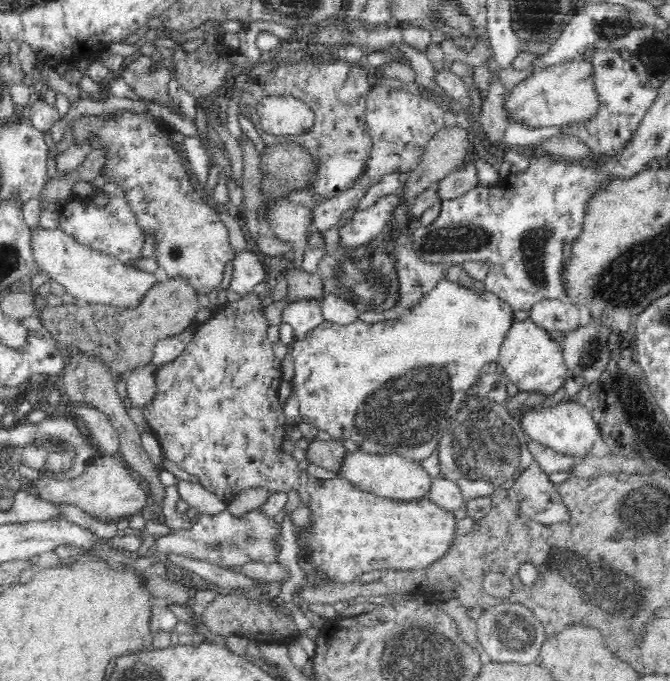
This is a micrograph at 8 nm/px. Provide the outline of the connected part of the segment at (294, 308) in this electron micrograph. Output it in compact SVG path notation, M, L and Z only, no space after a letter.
M298 300L288 303L281 313L282 323L290 324L295 340L303 339L309 330L323 322L321 303L317 300Z

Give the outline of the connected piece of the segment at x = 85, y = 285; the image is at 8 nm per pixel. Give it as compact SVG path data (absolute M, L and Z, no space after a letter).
M34 226L30 233L31 249L38 271L62 284L65 292L85 304L134 306L156 282L153 274L126 266L109 255L94 250L66 233L62 227Z

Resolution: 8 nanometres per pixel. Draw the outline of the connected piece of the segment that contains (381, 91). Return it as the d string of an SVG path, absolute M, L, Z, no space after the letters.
M379 75L377 82L373 82L373 88L365 103L366 123L372 140L366 169L352 188L343 190L332 199L324 199L313 208L315 216L312 219L316 219L316 224L312 228L325 231L334 227L346 210L356 207L368 190L388 174L405 174L406 178L410 178L410 172L420 164L425 146L443 127L444 112L444 106L436 98L416 95L414 91L401 87L396 82L384 80Z

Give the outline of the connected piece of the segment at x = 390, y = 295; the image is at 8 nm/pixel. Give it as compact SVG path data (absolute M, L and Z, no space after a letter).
M365 245L340 246L318 262L316 272L322 279L326 293L334 293L356 305L360 312L372 310L376 313L392 309L397 299L397 276L393 257Z

